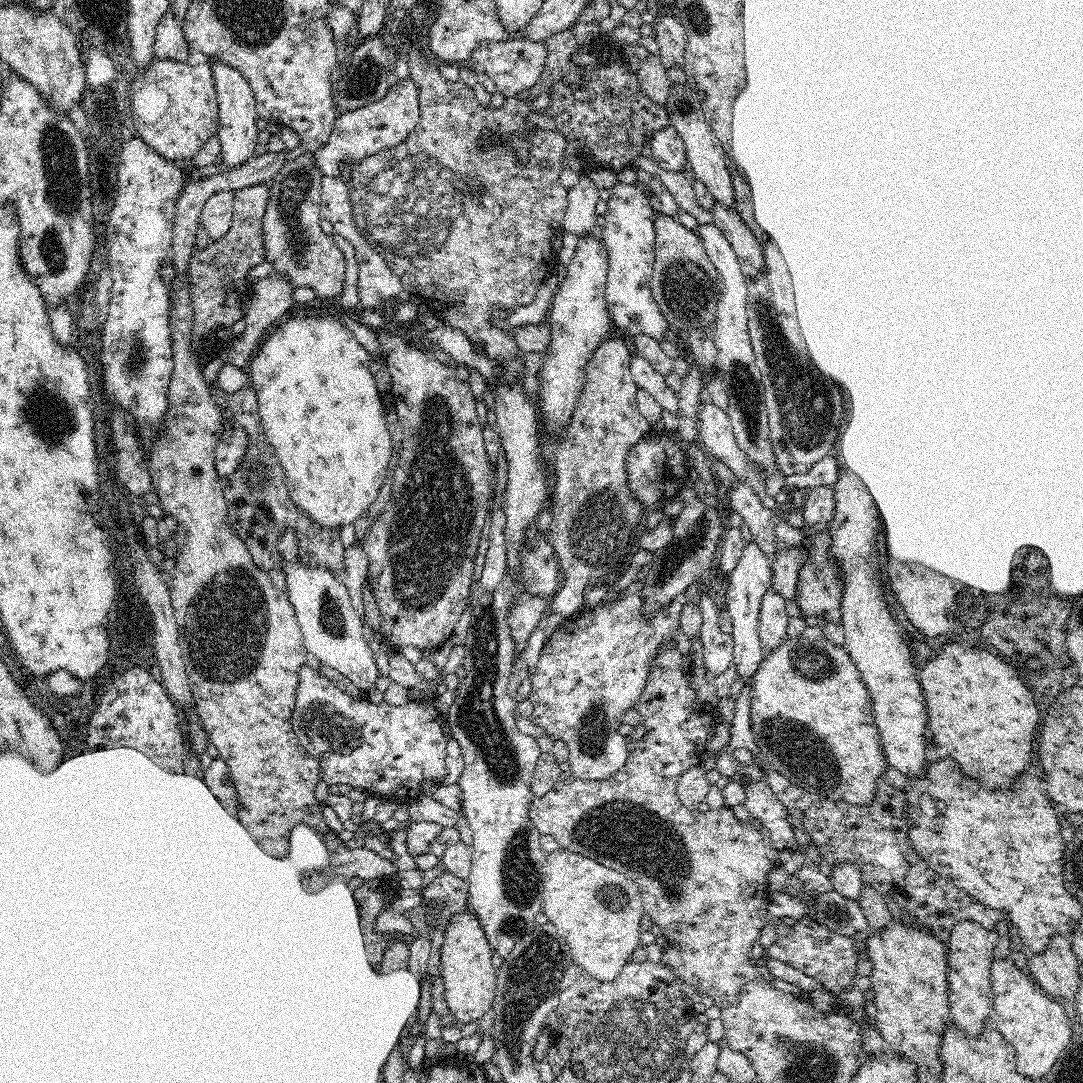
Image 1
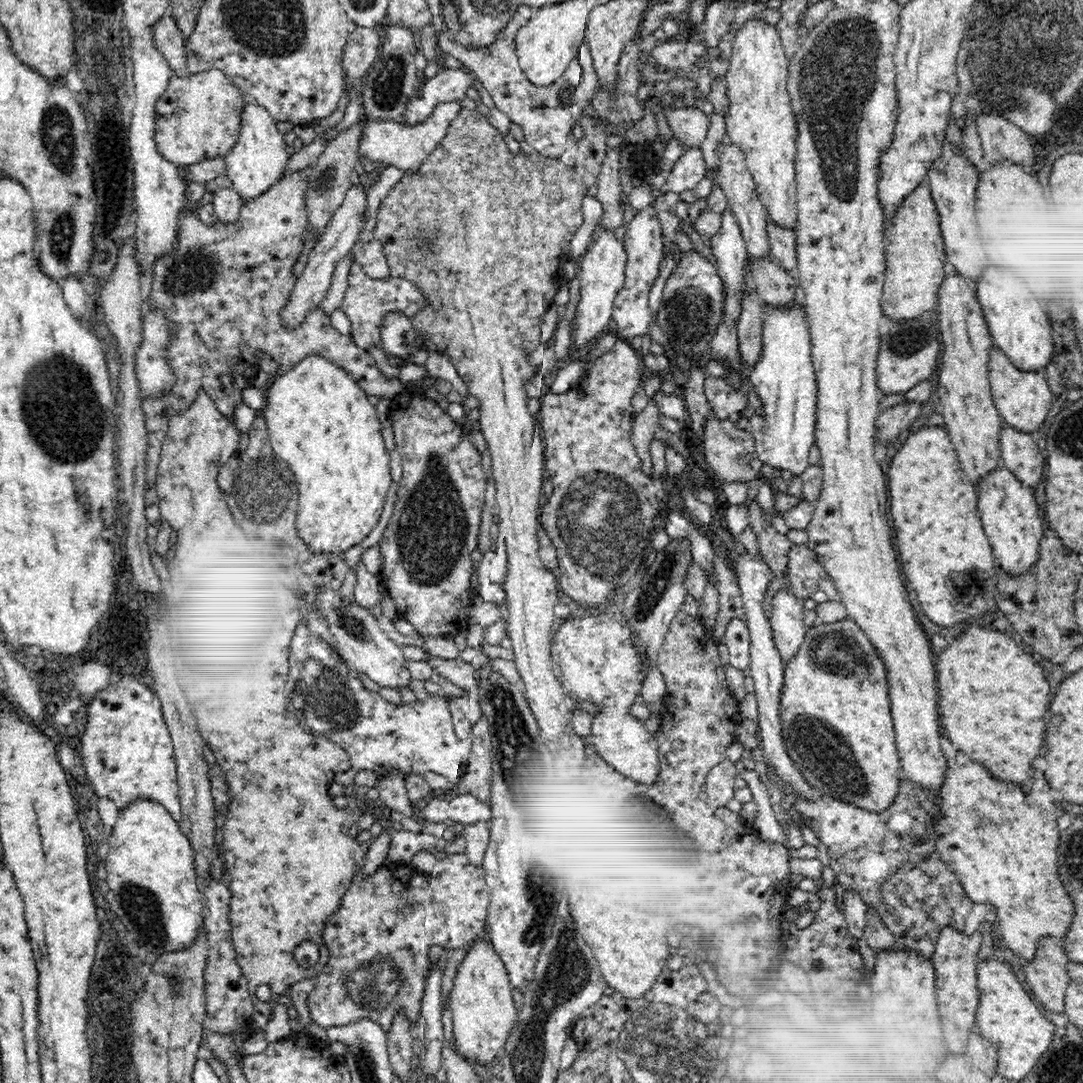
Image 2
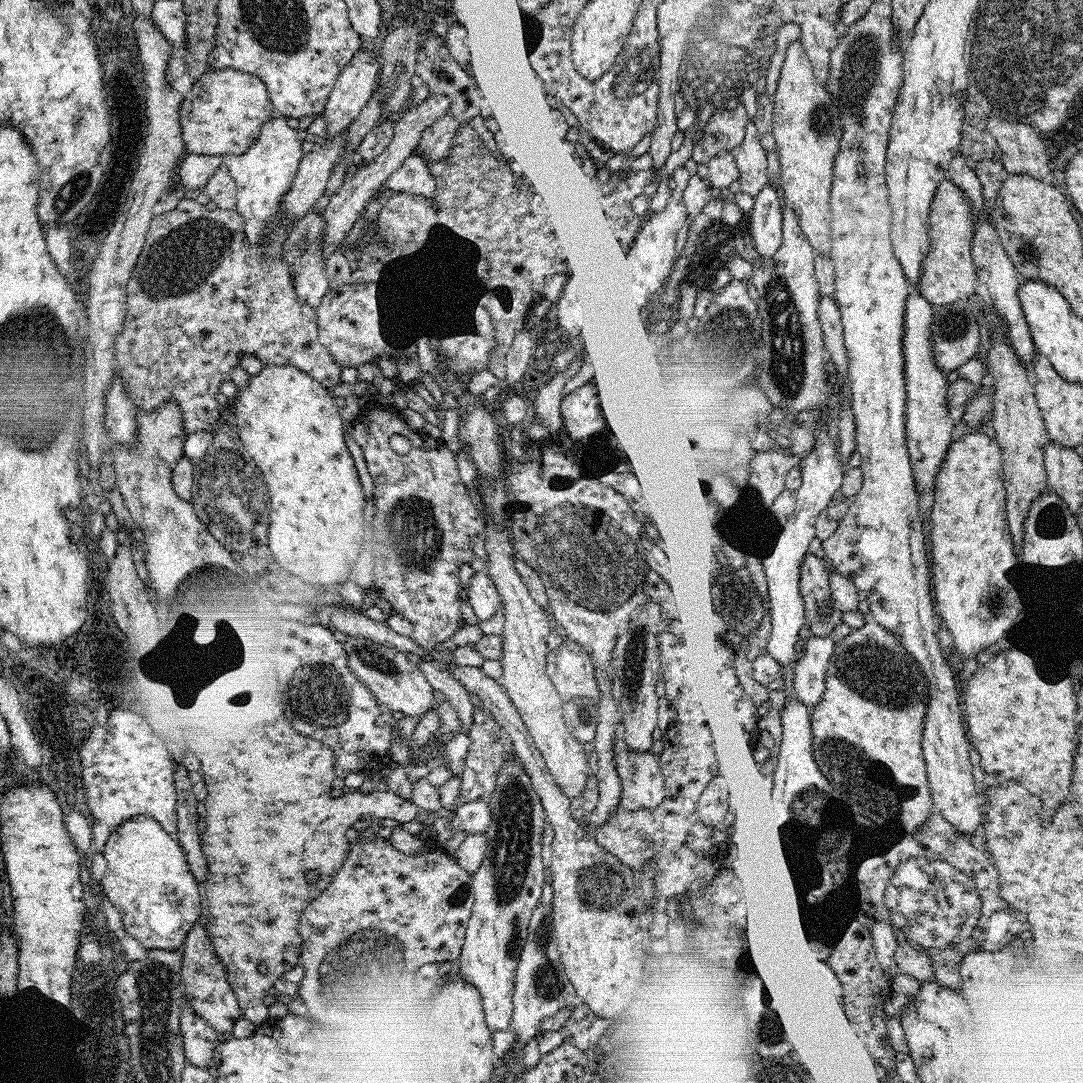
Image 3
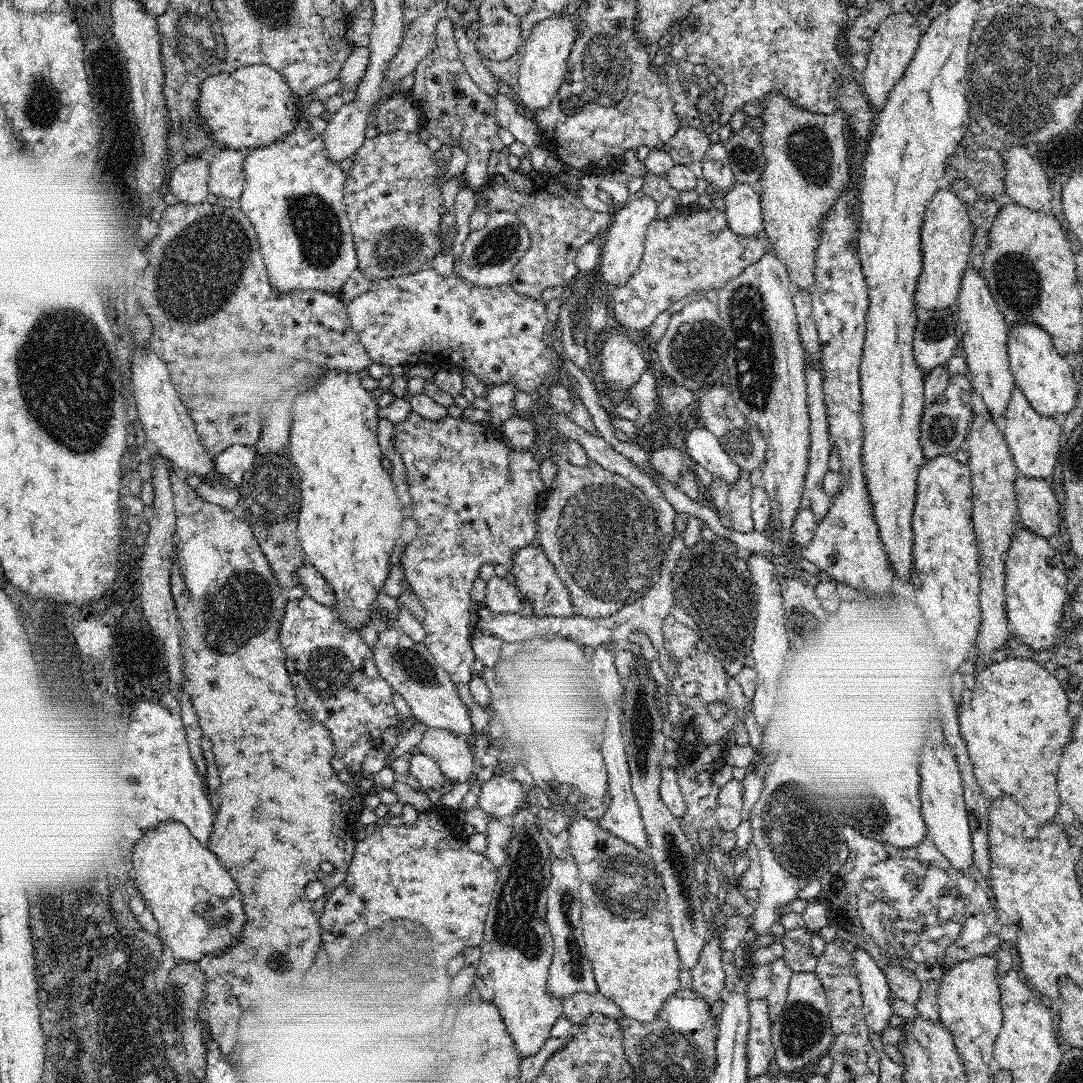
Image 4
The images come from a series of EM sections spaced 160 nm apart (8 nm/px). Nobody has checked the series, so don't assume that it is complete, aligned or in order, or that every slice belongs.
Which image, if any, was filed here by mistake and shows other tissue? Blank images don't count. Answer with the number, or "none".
none

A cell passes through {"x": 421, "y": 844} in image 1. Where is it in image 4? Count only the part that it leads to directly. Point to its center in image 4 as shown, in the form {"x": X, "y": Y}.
{"x": 501, "y": 795}

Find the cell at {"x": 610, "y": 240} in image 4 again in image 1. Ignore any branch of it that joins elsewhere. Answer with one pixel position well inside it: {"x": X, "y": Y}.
{"x": 579, "y": 318}

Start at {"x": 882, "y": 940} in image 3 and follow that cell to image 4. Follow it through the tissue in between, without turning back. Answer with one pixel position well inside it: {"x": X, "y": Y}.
{"x": 877, "y": 993}

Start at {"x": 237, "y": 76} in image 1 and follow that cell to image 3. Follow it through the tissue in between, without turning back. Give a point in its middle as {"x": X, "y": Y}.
{"x": 265, "y": 174}

